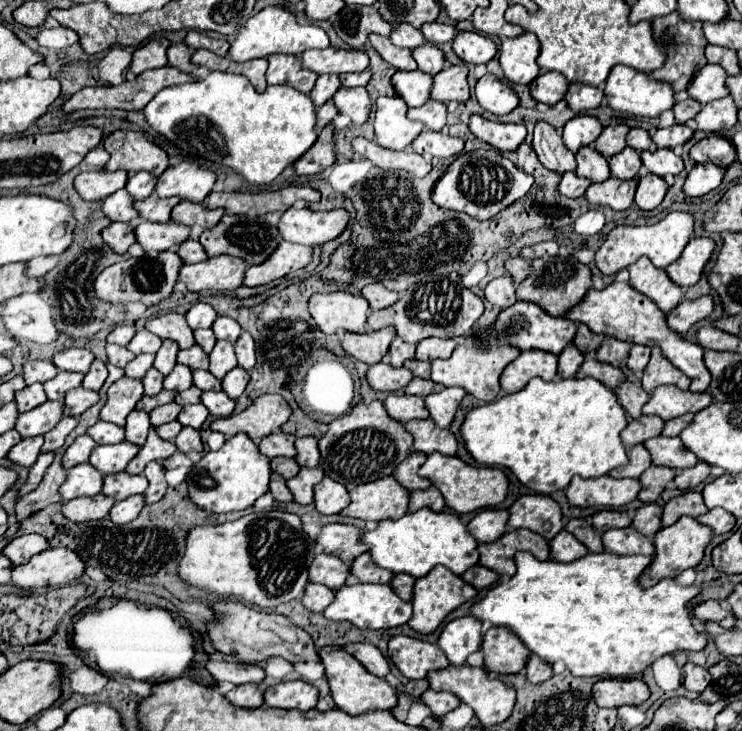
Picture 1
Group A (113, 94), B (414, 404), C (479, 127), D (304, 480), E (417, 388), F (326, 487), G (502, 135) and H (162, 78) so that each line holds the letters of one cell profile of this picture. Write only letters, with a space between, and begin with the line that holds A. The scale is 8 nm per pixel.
A H
B
C G
D
E
F

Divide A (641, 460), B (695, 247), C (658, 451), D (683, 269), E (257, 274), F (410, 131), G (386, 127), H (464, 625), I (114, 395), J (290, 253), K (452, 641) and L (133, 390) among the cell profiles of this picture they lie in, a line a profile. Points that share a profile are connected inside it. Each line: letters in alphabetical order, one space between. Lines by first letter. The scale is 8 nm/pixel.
A
B D
C
E J
F G
H K
I L

